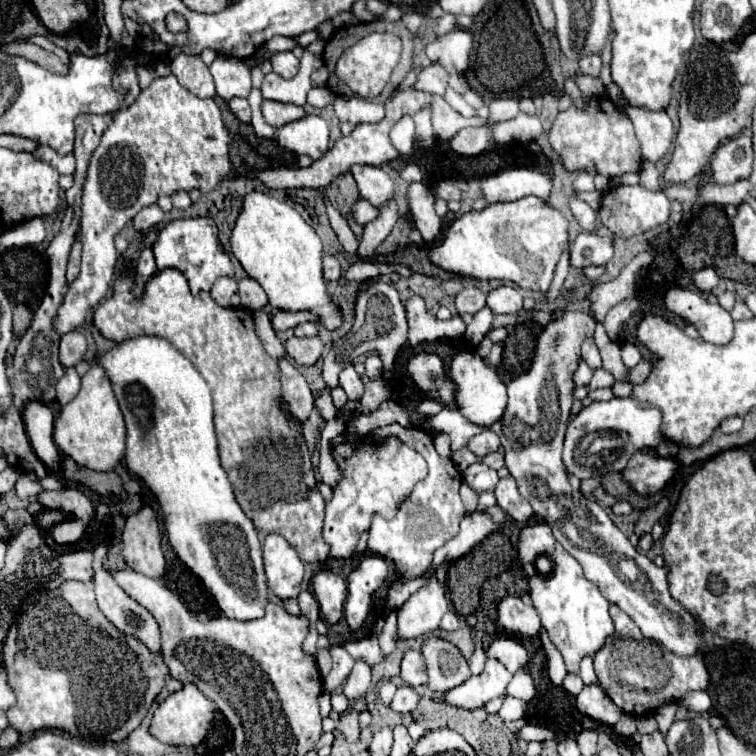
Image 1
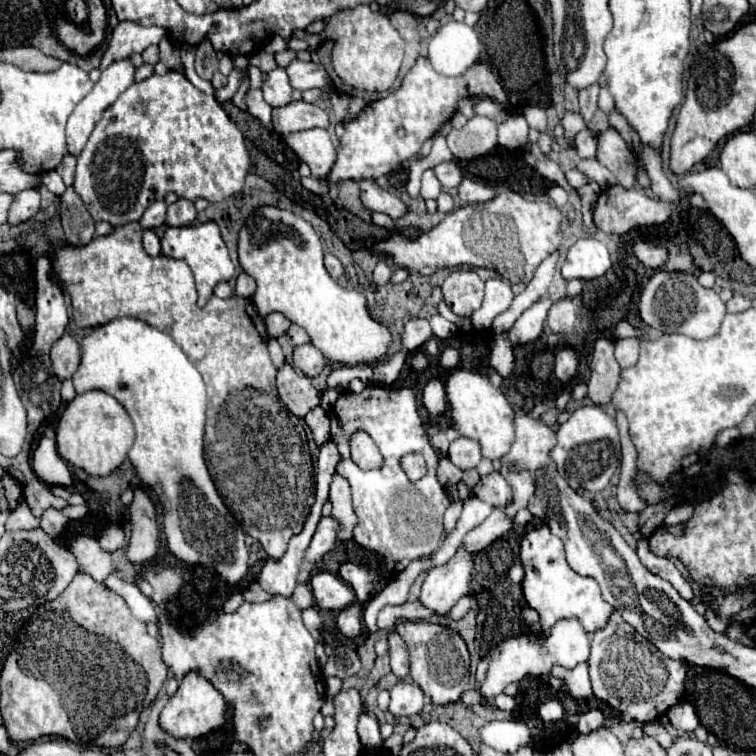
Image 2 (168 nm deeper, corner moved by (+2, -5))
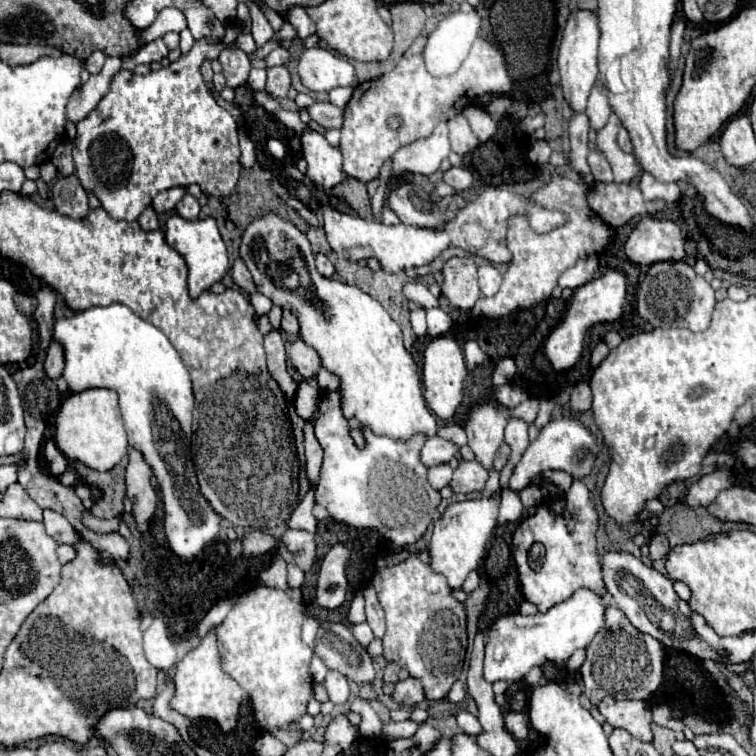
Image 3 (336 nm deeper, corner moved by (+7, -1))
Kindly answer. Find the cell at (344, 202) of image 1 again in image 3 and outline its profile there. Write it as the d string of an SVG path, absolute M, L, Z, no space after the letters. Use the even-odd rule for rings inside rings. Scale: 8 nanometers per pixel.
M345 177L339 185L335 185L331 189L331 193L335 197L347 201L359 213L361 219L365 219L365 221L371 221L373 219L371 201L369 201L369 195L367 195L367 189L365 189L365 183L363 181L357 181L353 177Z

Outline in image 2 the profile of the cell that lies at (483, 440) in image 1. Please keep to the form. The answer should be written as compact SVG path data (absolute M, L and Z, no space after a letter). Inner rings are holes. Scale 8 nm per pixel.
M458 437L456 441L450 443L448 459L464 471L464 469L476 467L480 463L482 455L478 453L478 443L476 441L470 441L468 437Z

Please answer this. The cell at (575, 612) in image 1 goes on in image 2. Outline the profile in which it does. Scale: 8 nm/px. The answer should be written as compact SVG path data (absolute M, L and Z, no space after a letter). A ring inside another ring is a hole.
M542 525L540 529L532 529L524 535L520 543L520 563L524 567L522 591L528 605L540 613L542 629L550 629L550 625L554 625L554 621L562 617L578 617L584 629L590 633L606 625L614 607L602 599L600 587L594 579L578 575L566 563L564 545L556 535L550 533L548 525Z

